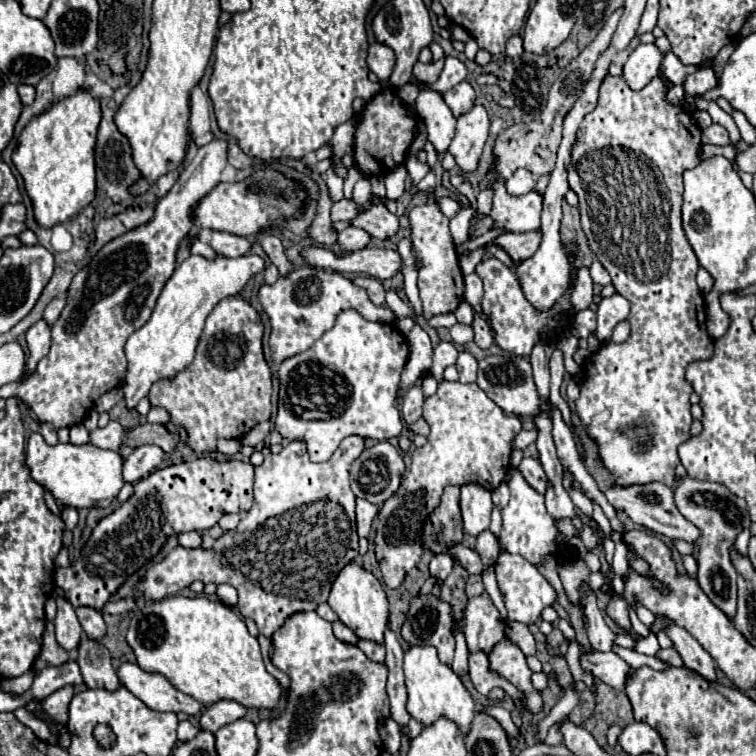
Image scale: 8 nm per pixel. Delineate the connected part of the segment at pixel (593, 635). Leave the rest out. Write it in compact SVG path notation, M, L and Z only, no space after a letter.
M588 585L582 587L582 603L586 605L586 617L588 617L588 639L594 651L610 651L614 645L614 633L604 623L602 613L596 607L594 593L588 593Z

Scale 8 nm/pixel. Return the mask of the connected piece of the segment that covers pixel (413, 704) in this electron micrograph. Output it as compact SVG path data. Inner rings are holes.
M410 647L404 655L404 675L406 675L406 687L408 687L408 713L422 725L436 723L440 717L446 717L458 725L462 735L466 735L472 727L476 709L474 699L470 697L464 683L458 679L458 675L452 671L450 665L440 663L438 653L434 647Z

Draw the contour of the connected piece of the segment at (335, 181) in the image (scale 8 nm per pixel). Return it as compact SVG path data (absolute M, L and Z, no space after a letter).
M328 169L326 171L326 185L328 185L328 195L332 201L340 201L342 199L342 185L344 185L344 179L340 179L334 169Z

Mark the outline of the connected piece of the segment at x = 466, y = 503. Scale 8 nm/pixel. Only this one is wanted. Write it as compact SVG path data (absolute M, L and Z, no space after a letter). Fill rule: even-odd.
M476 483L462 485L460 507L462 507L462 517L464 517L464 531L468 535L478 537L482 531L488 529L490 511L492 511L492 499L490 499L488 489Z

